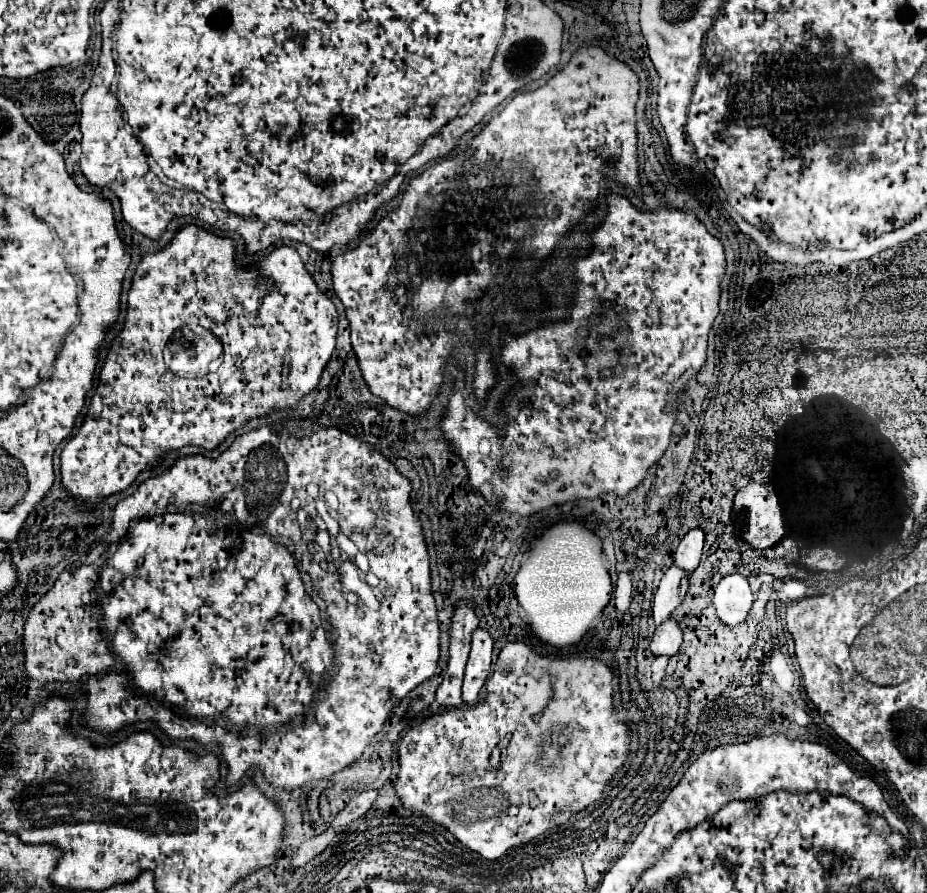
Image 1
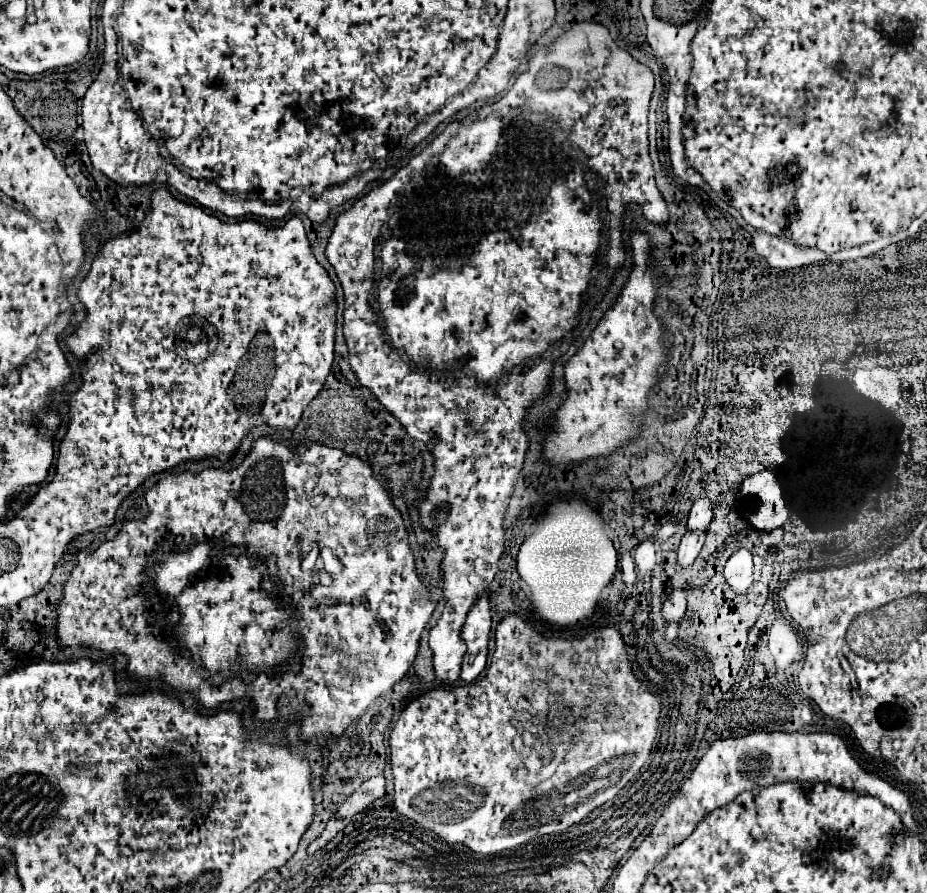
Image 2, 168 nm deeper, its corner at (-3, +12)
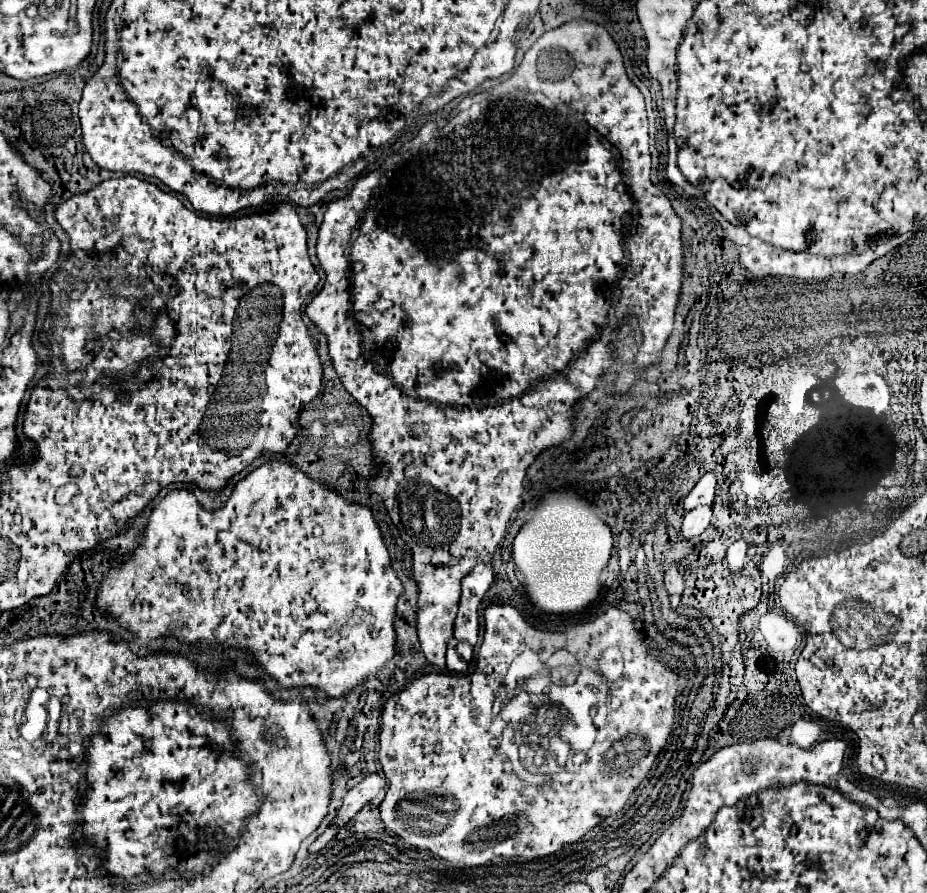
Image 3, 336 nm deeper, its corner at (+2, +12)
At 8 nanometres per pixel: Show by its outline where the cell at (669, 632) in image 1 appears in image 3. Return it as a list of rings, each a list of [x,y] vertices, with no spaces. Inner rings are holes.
[[[672,565],[668,571],[666,571],[666,577],[664,577],[664,587],[668,591],[668,595],[682,595],[684,591],[684,581],[682,581],[682,571],[678,565]]]

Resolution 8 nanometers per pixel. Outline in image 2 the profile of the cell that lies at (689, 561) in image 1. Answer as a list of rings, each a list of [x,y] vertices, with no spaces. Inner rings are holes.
[[[699,497],[689,513],[687,529],[705,529],[713,519],[713,503],[707,497]]]

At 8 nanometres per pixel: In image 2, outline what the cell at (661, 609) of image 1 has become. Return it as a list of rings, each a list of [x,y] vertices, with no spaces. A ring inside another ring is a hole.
[[[707,529],[703,531],[687,531],[681,539],[681,545],[679,545],[679,565],[681,567],[689,567],[695,557],[699,555],[703,543],[705,543],[705,535],[707,535]]]

